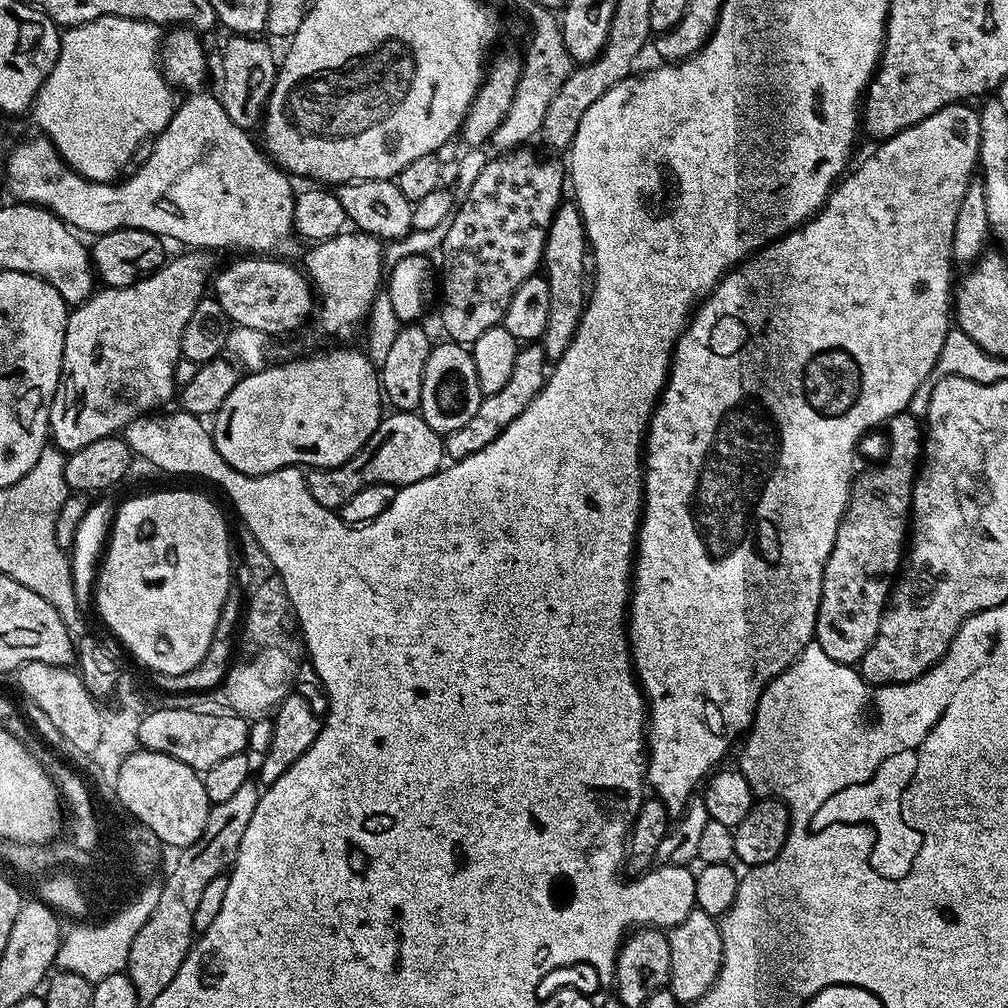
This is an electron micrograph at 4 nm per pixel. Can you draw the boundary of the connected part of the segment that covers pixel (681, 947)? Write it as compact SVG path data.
M693 908L682 922L678 922L673 928L667 929L668 941L670 942L670 974L668 975L668 989L674 994L674 998L681 1005L690 1006L714 982L720 973L722 966L722 934L717 917L706 914L701 908Z

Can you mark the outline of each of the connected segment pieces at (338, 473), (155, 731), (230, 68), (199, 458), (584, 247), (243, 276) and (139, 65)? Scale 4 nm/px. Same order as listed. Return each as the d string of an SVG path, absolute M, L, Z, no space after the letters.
M397 412L385 415L370 438L346 462L333 468L314 468L307 473L310 494L322 506L339 510L358 490L371 484L403 486L430 478L446 464L444 436L435 432L424 417L416 412Z
M157 706L153 712L145 711L138 726L137 738L139 747L149 748L152 752L166 754L170 758L178 758L178 762L186 762L196 772L203 774L234 754L245 754L248 746L249 721L232 712L217 710L215 712L199 712L185 708L166 708Z
M235 34L229 35L227 38L229 40L224 44L224 53L220 56L218 99L222 110L226 110L226 114L230 114L230 122L234 122L245 130L252 130L255 124L257 127L264 106L268 102L268 97L272 95L272 88L276 84L278 56L272 53L267 39Z
M183 410L168 412L165 416L161 414L149 414L139 416L136 420L131 420L122 430L122 435L126 443L130 446L133 457L145 460L148 464L153 464L160 472L169 472L172 476L204 476L212 468L214 462L220 460L218 450L212 441L212 433L209 425L199 416L191 416Z
M561 203L559 210L548 227L548 237L544 243L543 275L550 286L550 311L546 317L546 330L539 338L544 346L544 355L549 361L555 362L566 354L570 342L574 342L574 334L580 325L580 319L586 307L586 276L584 280L584 264L586 268L586 253L589 251L588 241L584 234L584 219L580 217L580 209L575 203Z
M248 254L228 264L210 280L211 295L226 310L235 326L250 326L269 334L290 332L310 320L314 312L314 289L299 267L264 254Z
M103 16L77 24L61 35L58 62L54 62L54 70L50 70L46 82L42 82L30 116L36 119L40 127L37 129L52 141L60 156L78 175L103 184L115 181L138 146L159 136L176 113L177 93L164 79L158 63L161 43L162 32L157 25L121 16Z

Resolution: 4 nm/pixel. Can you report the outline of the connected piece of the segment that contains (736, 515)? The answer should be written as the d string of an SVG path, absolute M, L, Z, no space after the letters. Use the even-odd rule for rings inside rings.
M968 102L947 104L942 110L930 114L930 118L922 118L922 122L918 122L914 126L888 137L887 140L877 143L875 145L876 149L856 169L853 167L837 183L832 193L828 195L828 200L824 203L823 208L812 219L765 244L759 252L749 256L747 260L737 264L732 271L727 272L717 282L715 288L700 301L698 307L693 311L688 325L684 327L684 332L676 340L676 348L672 351L672 362L668 366L668 380L664 383L664 391L661 392L660 398L656 402L656 408L648 420L646 455L644 457L644 510L640 518L640 535L636 537L636 555L632 565L632 583L628 601L628 619L626 621L628 643L632 649L632 666L640 690L644 693L647 711L650 713L650 723L646 728L646 748L650 753L646 760L646 784L651 791L652 788L656 791L653 792L655 799L663 802L669 817L676 818L683 813L685 804L693 799L692 787L696 783L699 785L721 763L719 760L727 754L728 747L736 739L739 741L751 728L752 720L756 716L756 707L760 701L760 695L764 693L765 686L778 674L785 672L800 657L800 652L804 647L813 643L816 635L816 615L818 614L820 595L822 594L824 567L830 558L830 550L834 546L838 526L844 517L844 511L848 505L848 495L852 493L852 481L854 479L852 463L856 460L856 443L871 428L876 428L879 424L881 427L890 417L905 411L914 390L918 390L918 386L925 378L932 375L936 359L942 350L942 342L946 338L950 327L950 289L954 284L952 276L952 268L954 269L952 258L954 221L958 218L958 206L962 206L962 198L966 194L968 183L974 178L980 159L980 113L975 107L971 108L972 106Z

